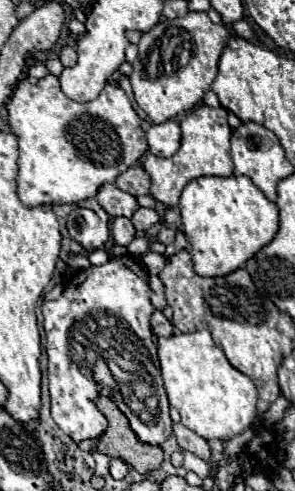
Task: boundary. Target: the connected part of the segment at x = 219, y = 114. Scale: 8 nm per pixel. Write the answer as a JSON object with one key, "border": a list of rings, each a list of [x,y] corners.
{"border":[[[198,106],[190,110],[182,122],[182,146],[172,158],[146,158],[144,170],[150,174],[152,186],[150,194],[162,202],[164,206],[178,206],[178,198],[184,186],[200,176],[222,176],[230,178],[234,172],[234,164],[230,158],[230,134],[228,134],[228,112],[218,106]]]}

